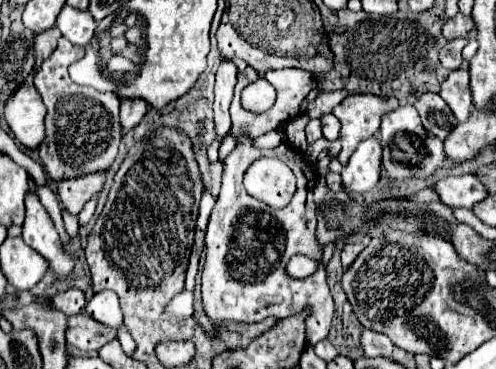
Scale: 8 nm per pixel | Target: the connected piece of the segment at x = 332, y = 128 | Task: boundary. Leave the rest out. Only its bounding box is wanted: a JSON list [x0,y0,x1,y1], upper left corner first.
[321,113,341,141]

